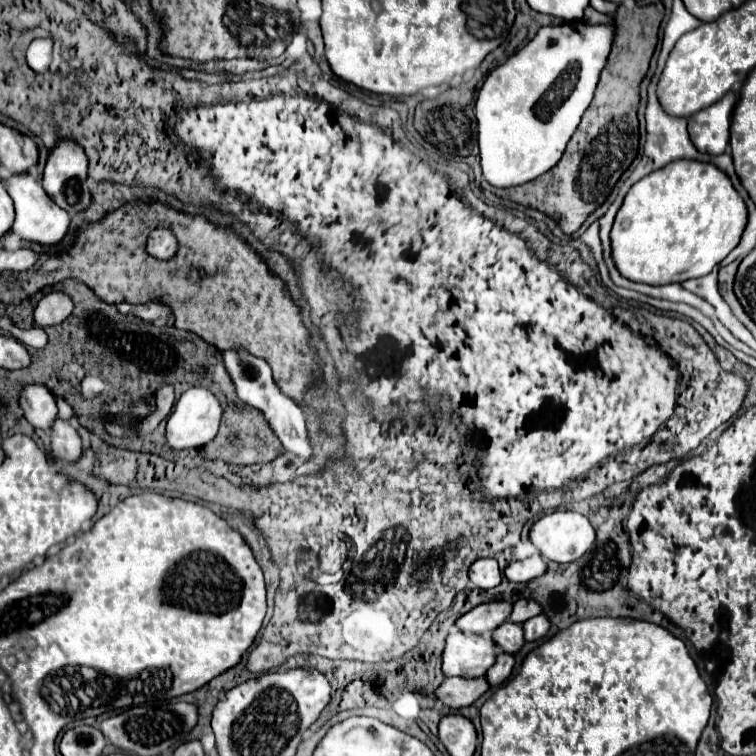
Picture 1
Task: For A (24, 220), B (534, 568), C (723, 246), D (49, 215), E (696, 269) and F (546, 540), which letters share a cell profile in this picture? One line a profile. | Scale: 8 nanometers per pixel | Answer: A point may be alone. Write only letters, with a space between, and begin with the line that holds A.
A D
B
C E
F

